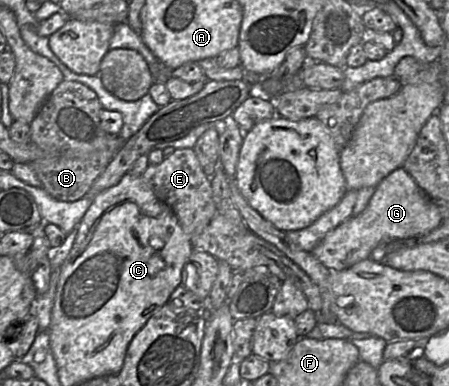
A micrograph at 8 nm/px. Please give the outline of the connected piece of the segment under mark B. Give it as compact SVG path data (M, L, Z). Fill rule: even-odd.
M64 79L46 99L31 122L30 140L42 149L58 150L60 153L57 157L26 163L41 181L42 188L53 198L64 202L74 202L86 196L96 178L104 172L123 147L125 140L121 134L109 134L102 129L100 121L102 109L97 94L91 88L80 82Z

